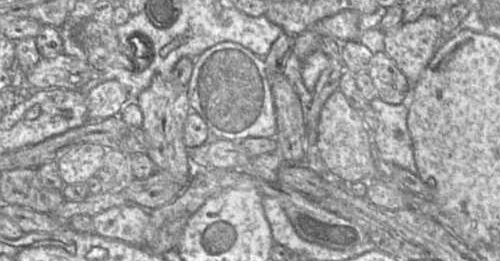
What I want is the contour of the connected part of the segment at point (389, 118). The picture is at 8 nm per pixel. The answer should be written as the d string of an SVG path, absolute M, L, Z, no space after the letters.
M379 97L369 102L369 105L378 118L374 141L381 161L390 167L399 166L418 175L412 139L407 128L409 108L402 103L386 103Z

